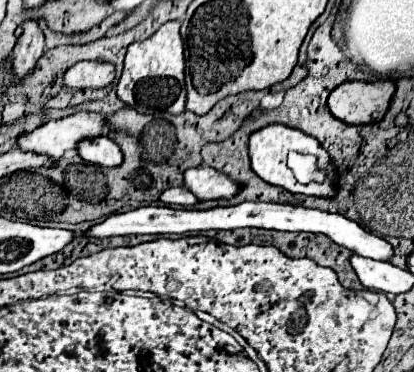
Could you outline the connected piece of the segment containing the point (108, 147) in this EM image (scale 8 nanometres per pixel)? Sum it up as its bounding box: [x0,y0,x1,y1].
[79,136,123,168]

